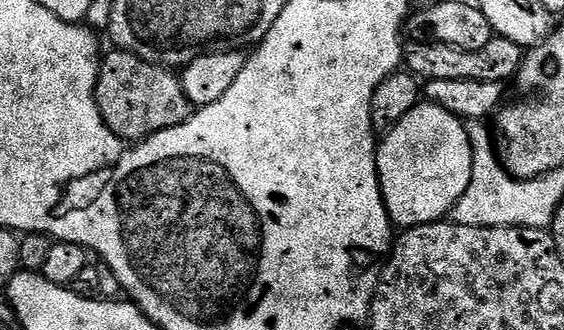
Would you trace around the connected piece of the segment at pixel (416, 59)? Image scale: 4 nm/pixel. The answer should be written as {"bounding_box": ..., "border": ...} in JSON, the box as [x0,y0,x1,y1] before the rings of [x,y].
{"bounding_box":[403,37,526,85],"border":[[[494,37],[487,41],[487,45],[483,45],[483,49],[474,51],[432,41],[413,41],[404,48],[403,63],[421,81],[491,81],[505,85],[508,79],[509,82],[516,80],[525,52],[526,48],[515,45],[515,41],[500,37]]]}

